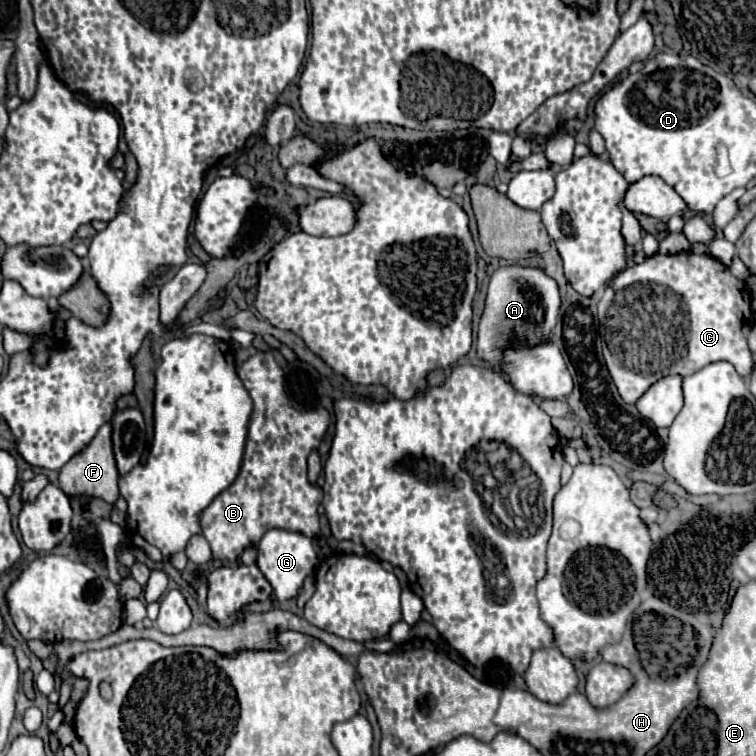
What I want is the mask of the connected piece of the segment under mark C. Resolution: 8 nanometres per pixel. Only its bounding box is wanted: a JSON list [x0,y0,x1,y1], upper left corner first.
[598,251,754,405]

